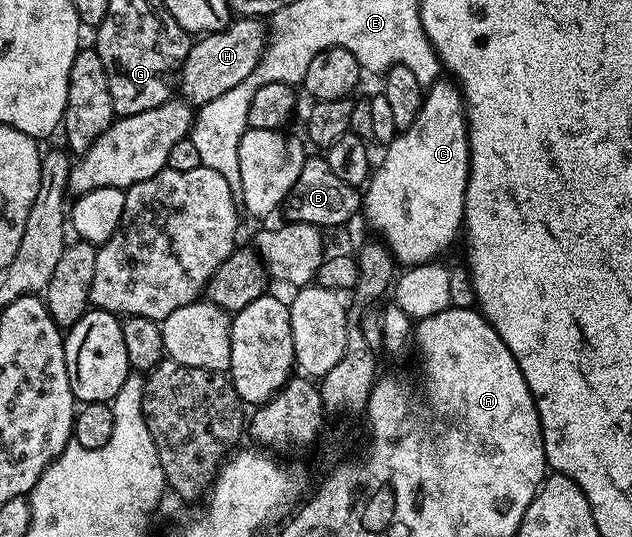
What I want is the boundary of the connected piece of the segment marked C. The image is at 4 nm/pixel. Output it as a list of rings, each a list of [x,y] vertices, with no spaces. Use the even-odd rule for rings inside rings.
[[[440,78],[426,89],[423,105],[417,114],[417,118],[413,122],[413,126],[409,126],[409,130],[398,133],[393,143],[386,145],[383,156],[383,165],[374,169],[373,175],[370,177],[369,183],[365,188],[365,195],[361,200],[361,208],[365,213],[367,212],[367,220],[376,228],[378,235],[381,237],[384,244],[390,248],[396,261],[403,266],[427,266],[430,265],[431,259],[434,256],[439,256],[451,243],[455,240],[455,235],[460,235],[463,227],[463,207],[465,206],[465,190],[467,189],[467,179],[471,173],[471,155],[469,154],[469,142],[467,141],[467,113],[463,106],[462,91],[454,79]]]

